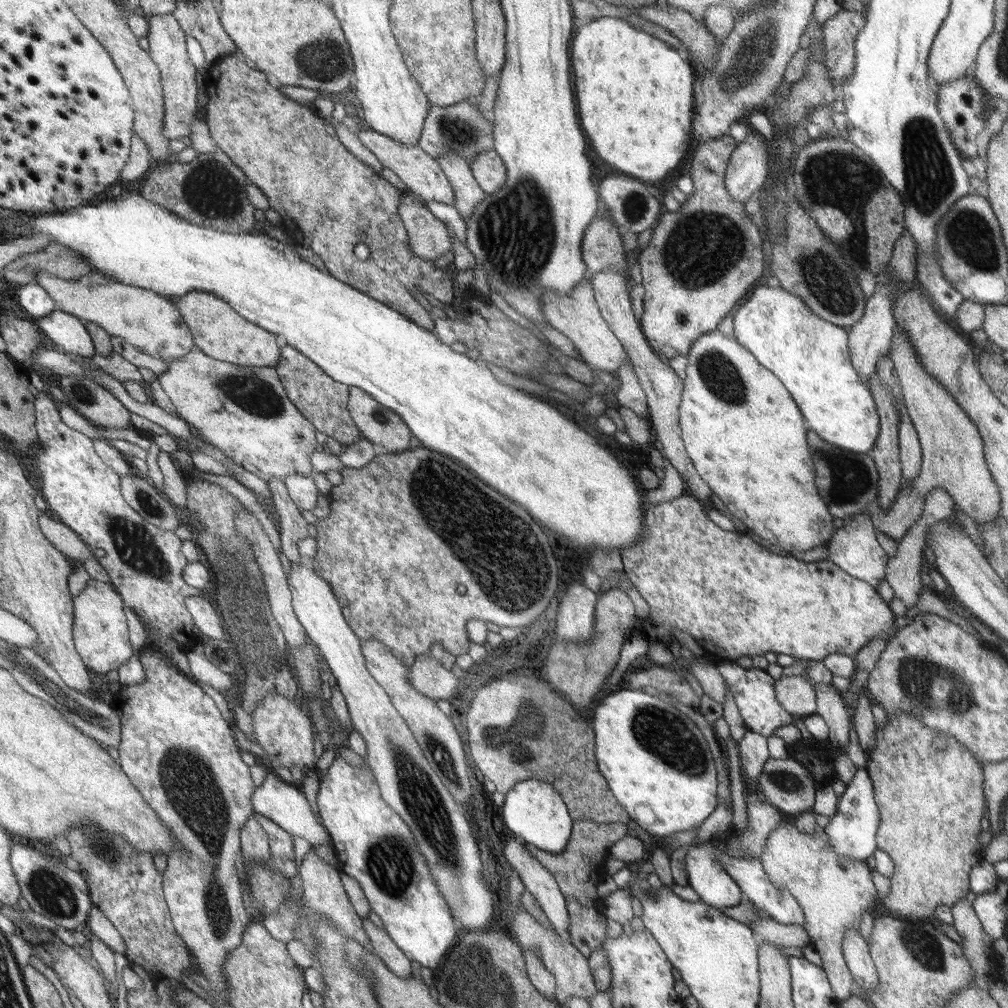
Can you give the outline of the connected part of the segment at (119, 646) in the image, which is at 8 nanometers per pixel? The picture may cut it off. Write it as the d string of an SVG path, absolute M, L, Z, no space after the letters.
M90 579L81 595L75 597L76 644L87 665L96 672L108 674L130 660L134 647L126 616L127 602L114 584Z

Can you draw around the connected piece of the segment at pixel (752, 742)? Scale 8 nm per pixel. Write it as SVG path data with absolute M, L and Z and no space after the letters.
M747 730L738 746L742 770L748 778L757 781L764 763L770 758L766 737Z

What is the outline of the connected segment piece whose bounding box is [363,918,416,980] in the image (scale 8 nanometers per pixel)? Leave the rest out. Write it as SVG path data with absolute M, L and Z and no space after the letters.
M369 918L363 919L363 926L368 938L371 939L373 953L384 961L387 969L402 980L412 978L416 972L415 964L396 946L386 929L374 925Z

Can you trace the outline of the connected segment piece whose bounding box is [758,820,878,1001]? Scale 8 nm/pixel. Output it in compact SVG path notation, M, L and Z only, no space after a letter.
M790 820L784 821L771 834L768 838L768 848L764 850L764 856L758 860L760 860L762 867L764 867L764 873L768 875L772 884L779 890L792 894L792 897L796 899L796 903L804 913L803 927L808 932L810 945L821 956L822 966L828 974L828 979L831 980L831 987L835 991L836 998L840 998L841 1001L847 1000L854 992L854 980L851 976L851 970L847 966L846 956L843 954L843 940L851 928L860 930L862 915L871 913L870 908L876 902L878 894L876 894L876 888L872 882L870 868L864 864L864 861L860 862L860 860L852 860L836 854L822 828L812 832L812 834L804 834Z

